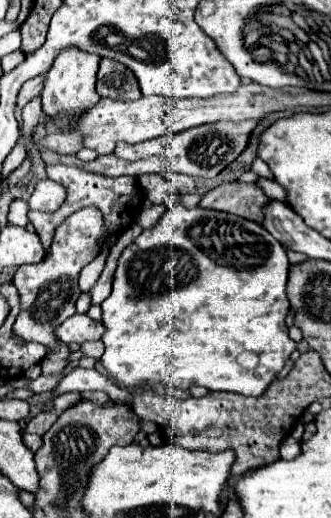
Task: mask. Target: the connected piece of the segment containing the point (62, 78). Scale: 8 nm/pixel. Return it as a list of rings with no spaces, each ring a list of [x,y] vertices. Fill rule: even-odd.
[[[68,49],[62,51],[50,71],[46,73],[44,81],[44,91],[42,91],[42,111],[46,117],[54,119],[60,131],[72,131],[76,119],[90,109],[94,103],[100,101],[94,83],[96,83],[96,71],[98,71],[98,61],[100,57],[78,51],[78,49]]]

